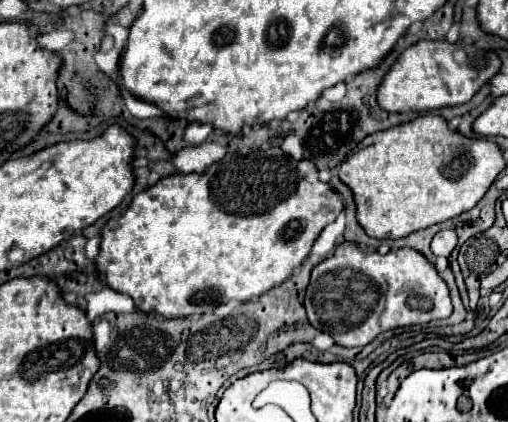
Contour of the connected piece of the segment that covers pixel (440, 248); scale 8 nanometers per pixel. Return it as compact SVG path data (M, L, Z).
M441 230L431 240L431 252L435 256L449 256L457 246L455 230Z

